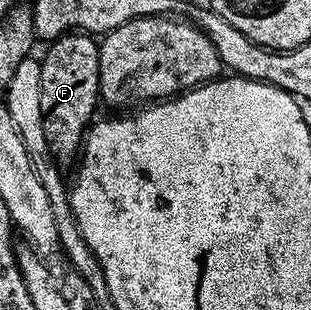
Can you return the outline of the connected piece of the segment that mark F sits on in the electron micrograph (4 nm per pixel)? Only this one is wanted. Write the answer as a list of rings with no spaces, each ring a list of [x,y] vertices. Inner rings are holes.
[[[64,33],[53,40],[46,48],[47,52],[44,56],[40,57],[40,107],[41,116],[43,122],[43,134],[45,134],[45,140],[49,146],[49,153],[51,153],[55,162],[58,165],[65,166],[65,164],[72,164],[78,159],[80,152],[82,151],[82,146],[85,142],[86,133],[88,131],[89,125],[92,123],[94,117],[95,106],[99,104],[99,84],[100,84],[100,74],[99,74],[99,46],[98,41],[91,37],[88,33]]]

